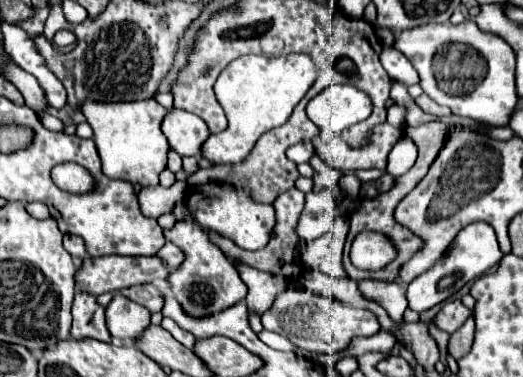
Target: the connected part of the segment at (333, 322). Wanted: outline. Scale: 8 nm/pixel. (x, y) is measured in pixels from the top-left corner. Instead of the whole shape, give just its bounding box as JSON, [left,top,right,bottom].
[261,284,381,354]

